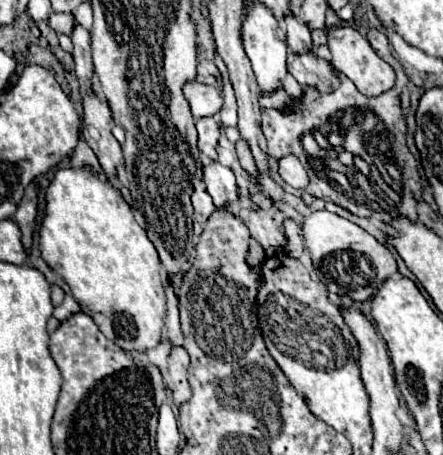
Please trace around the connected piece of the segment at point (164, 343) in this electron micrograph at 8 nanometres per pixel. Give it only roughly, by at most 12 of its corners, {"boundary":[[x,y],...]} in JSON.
{"boundary":[[169,339],[146,351],[175,405],[191,399],[189,355]]}

